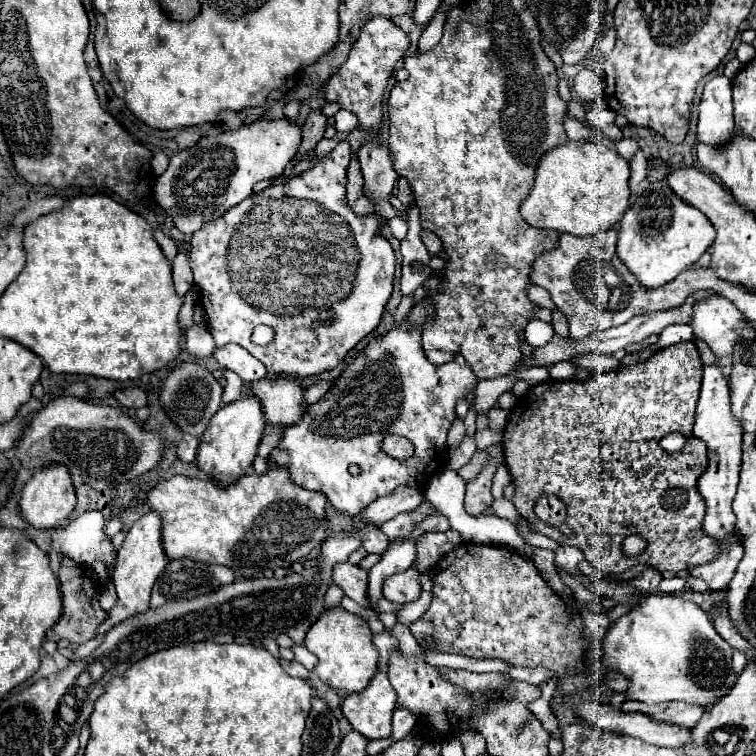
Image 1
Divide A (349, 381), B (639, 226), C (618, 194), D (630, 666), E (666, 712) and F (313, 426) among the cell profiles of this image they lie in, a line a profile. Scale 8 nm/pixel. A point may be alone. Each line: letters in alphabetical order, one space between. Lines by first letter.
A F
B
C
D
E

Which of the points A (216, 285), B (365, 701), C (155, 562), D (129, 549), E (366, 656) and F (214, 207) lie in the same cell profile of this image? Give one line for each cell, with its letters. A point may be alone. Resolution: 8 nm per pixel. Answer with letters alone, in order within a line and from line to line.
A
B
C D
E
F

